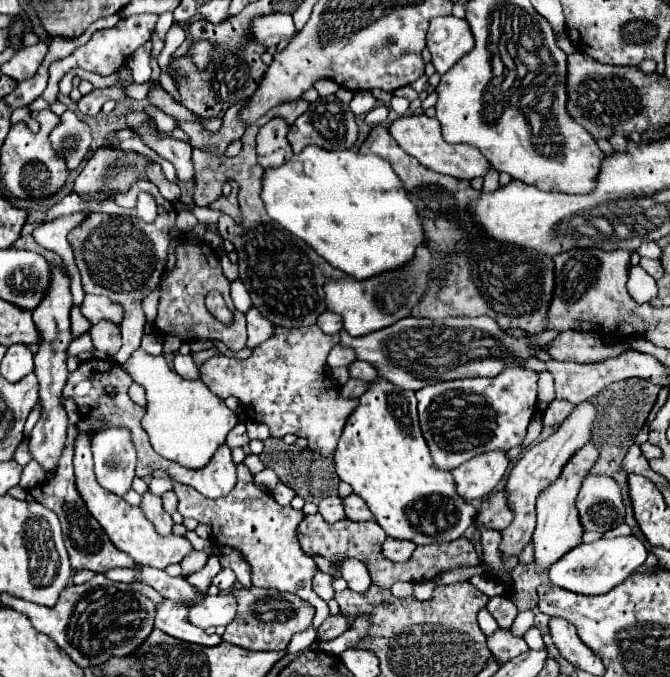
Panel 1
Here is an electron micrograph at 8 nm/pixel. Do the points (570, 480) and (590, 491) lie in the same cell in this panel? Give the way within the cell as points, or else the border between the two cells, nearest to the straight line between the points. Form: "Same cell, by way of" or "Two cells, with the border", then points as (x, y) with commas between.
Two cells, with the border (584, 531), (584, 527), (582, 527), (579, 518), (579, 513), (576, 507), (576, 499), (579, 490), (582, 486), (583, 478), (590, 473)

